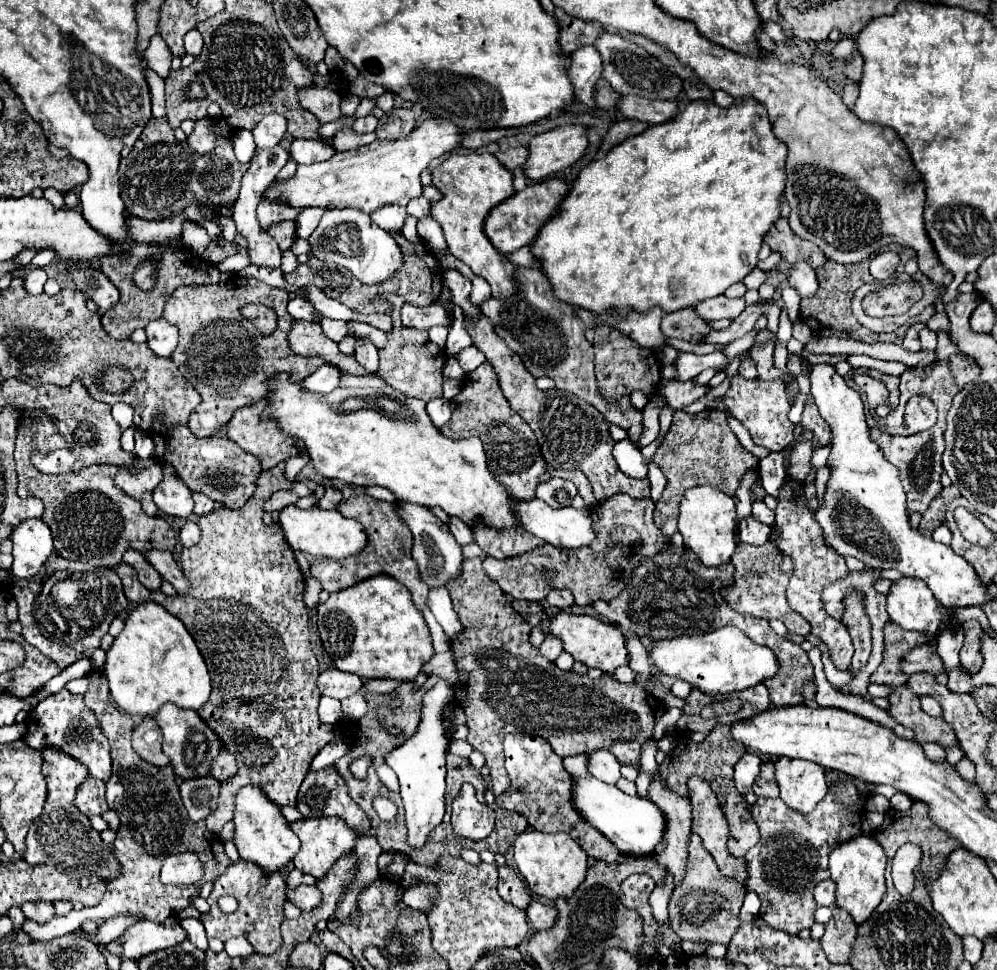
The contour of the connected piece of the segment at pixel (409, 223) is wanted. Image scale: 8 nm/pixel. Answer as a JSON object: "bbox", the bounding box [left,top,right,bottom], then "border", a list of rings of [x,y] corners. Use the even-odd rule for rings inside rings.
{"bbox":[402,215,420,242],"border":[[[408,215],[402,234],[407,238],[407,240],[409,240],[409,242],[419,242],[420,240],[416,229],[417,222],[418,220],[415,217]]]}

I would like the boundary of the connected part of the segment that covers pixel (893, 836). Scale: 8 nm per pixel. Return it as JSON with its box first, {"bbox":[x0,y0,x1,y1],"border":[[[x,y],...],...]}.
{"bbox":[875,800,961,878],"border":[[[919,800],[913,802],[913,806],[911,806],[909,812],[893,810],[891,816],[893,816],[893,818],[885,818],[883,826],[877,828],[877,832],[875,832],[875,840],[883,846],[887,858],[893,860],[893,856],[895,856],[895,852],[897,852],[899,846],[903,846],[905,842],[913,842],[913,844],[917,844],[917,846],[921,848],[921,852],[923,852],[921,868],[927,870],[927,876],[929,876],[929,878],[937,878],[939,872],[941,872],[941,866],[943,866],[945,860],[947,860],[947,856],[961,846],[959,840],[955,840],[955,838],[949,836],[945,830],[941,830],[941,828],[931,820],[927,804],[923,804],[923,802],[919,802]]]}

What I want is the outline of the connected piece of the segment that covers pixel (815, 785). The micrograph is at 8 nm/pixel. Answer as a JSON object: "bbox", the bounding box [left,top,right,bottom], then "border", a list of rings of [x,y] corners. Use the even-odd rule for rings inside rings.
{"bbox":[775,756,827,814],"border":[[[781,756],[775,762],[775,770],[777,784],[781,788],[781,800],[789,808],[809,814],[825,798],[827,784],[819,764]]]}

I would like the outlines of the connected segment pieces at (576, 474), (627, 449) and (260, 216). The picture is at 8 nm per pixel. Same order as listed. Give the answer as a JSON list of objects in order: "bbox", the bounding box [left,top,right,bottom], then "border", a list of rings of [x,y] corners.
[{"bbox":[547,466,598,508],"border":[[[548,466],[547,472],[553,477],[560,477],[572,481],[577,488],[578,493],[584,499],[586,508],[592,508],[592,506],[597,504],[598,501],[593,494],[591,484],[580,470],[555,470],[552,466]]]},{"bbox":[613,440,649,478],"border":[[[621,440],[613,448],[613,456],[619,464],[619,468],[631,476],[631,478],[647,478],[649,472],[649,462],[647,458],[631,444],[631,440]]]},{"bbox":[257,204,299,232],"border":[[[259,204],[257,208],[257,220],[263,232],[267,232],[271,224],[277,224],[283,220],[295,220],[297,216],[299,212],[295,212],[295,208],[283,208],[283,204]]]}]

